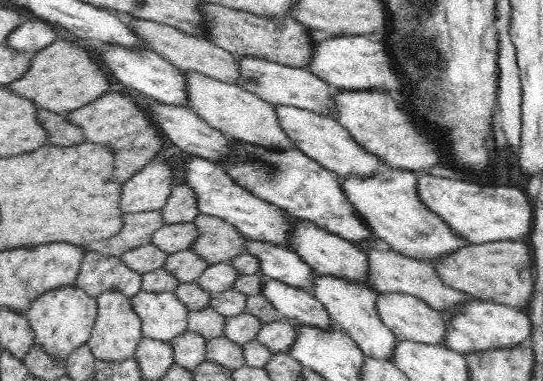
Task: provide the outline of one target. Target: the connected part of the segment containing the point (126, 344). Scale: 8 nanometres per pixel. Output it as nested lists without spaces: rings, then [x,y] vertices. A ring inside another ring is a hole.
[[[108,290],[96,297],[97,319],[87,344],[97,360],[120,361],[130,359],[143,338],[142,320],[132,309],[130,296],[116,290]]]

